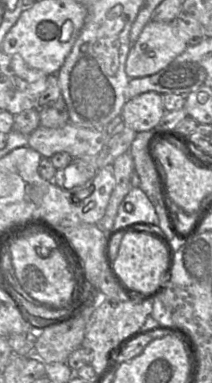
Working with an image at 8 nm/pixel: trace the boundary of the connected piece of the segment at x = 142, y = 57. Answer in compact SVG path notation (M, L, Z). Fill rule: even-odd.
M151 20L132 45L125 71L131 78L156 74L171 64L188 47L175 22Z

